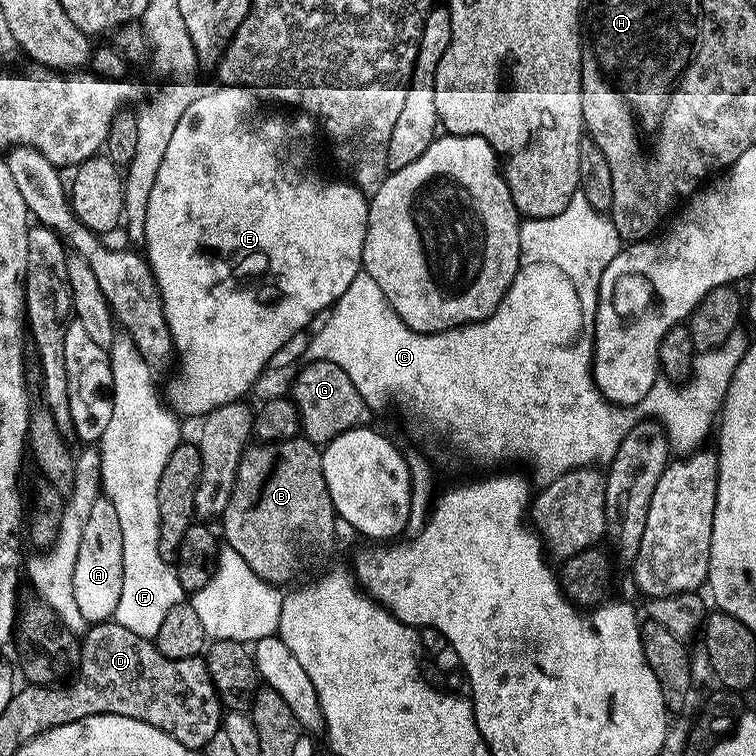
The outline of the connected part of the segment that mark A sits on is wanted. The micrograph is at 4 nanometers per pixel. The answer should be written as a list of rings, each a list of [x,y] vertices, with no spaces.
[[[101,495],[90,506],[90,514],[82,526],[78,558],[74,564],[74,600],[82,610],[85,622],[111,621],[116,614],[118,598],[122,598],[122,526],[114,502]]]

